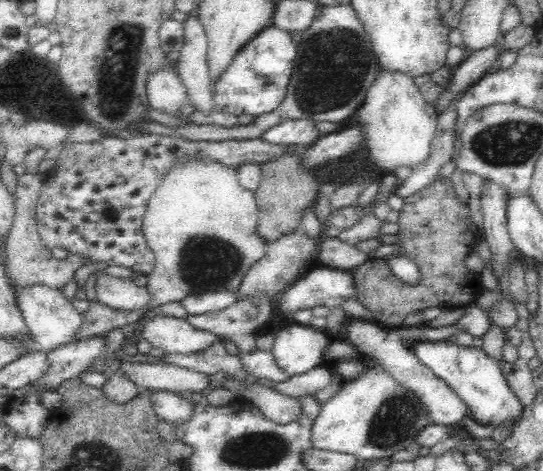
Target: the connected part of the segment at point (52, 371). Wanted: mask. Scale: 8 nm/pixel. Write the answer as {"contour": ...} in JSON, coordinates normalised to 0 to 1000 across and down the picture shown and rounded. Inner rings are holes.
{"contour":[[[193,713],[164,715],[164,720],[142,722],[120,730],[120,737],[87,747],[87,764],[90,764],[87,792],[52,817],[64,832],[81,824],[90,832],[103,830],[112,813],[131,807],[136,798],[145,798],[168,779],[175,762],[193,754],[192,718]]]}

